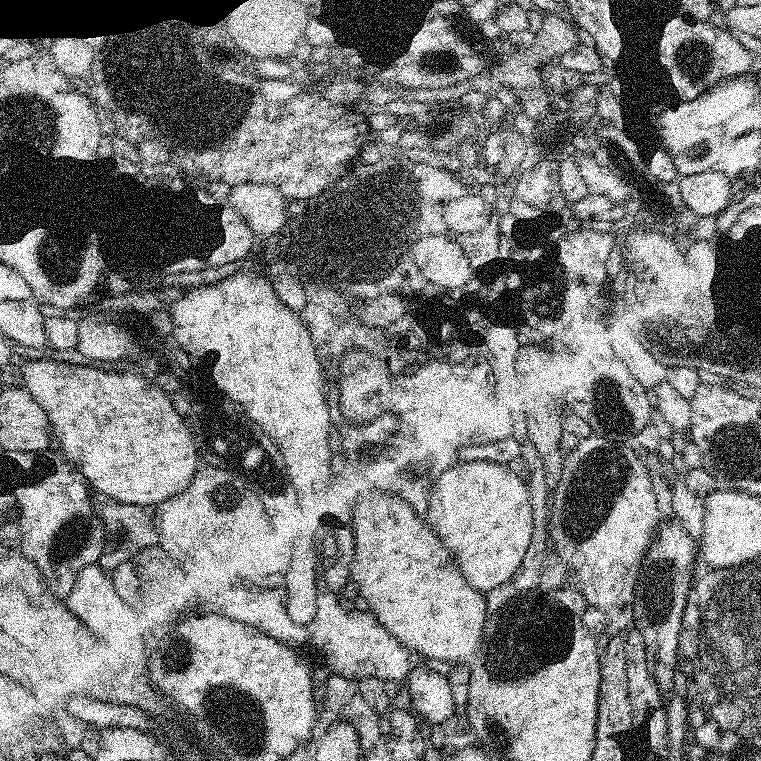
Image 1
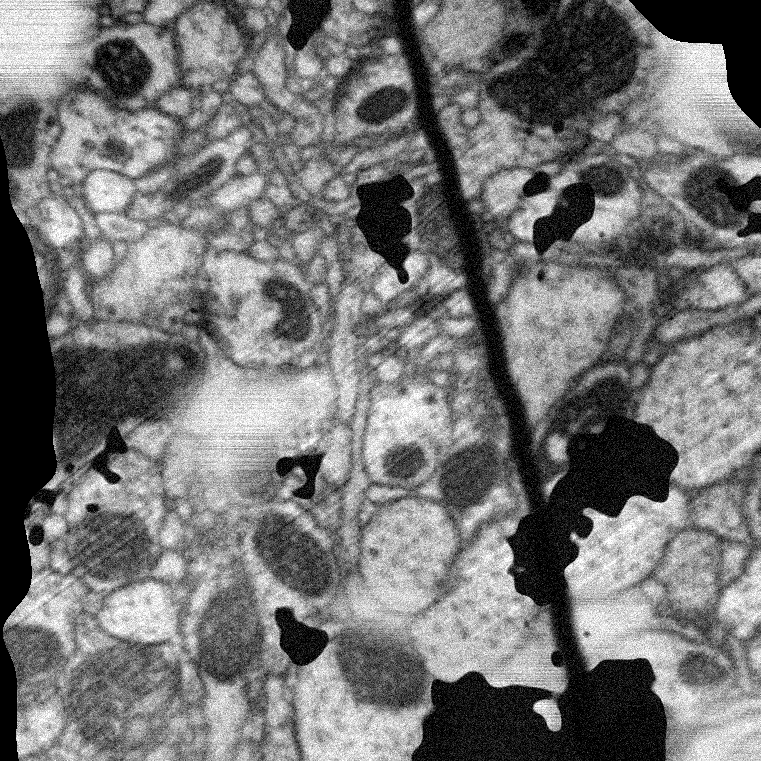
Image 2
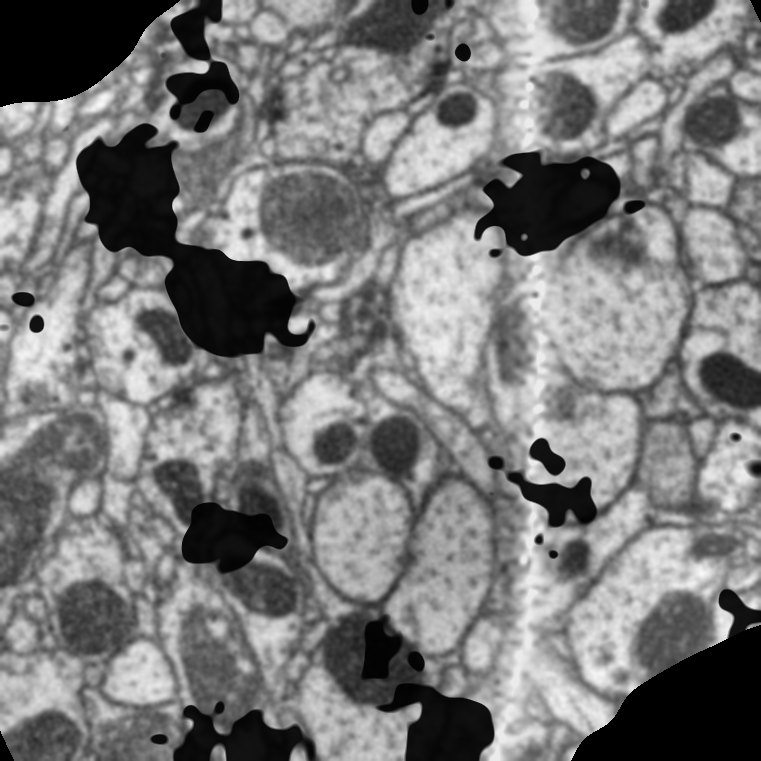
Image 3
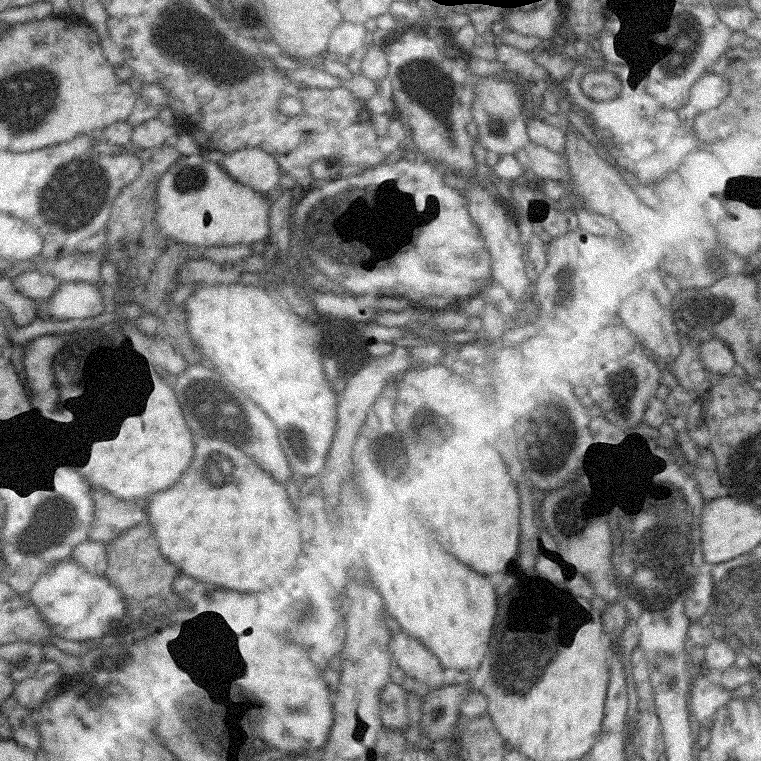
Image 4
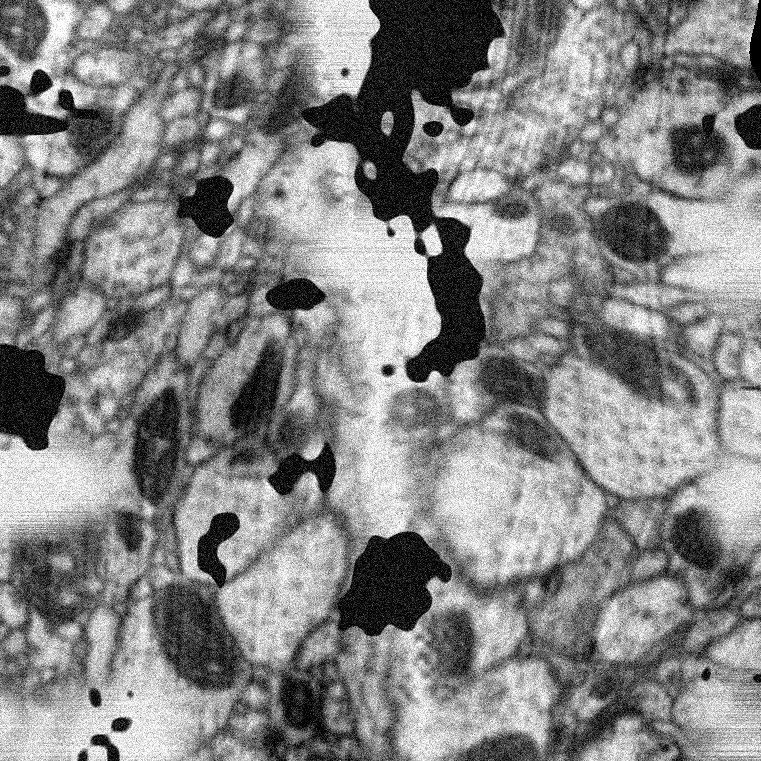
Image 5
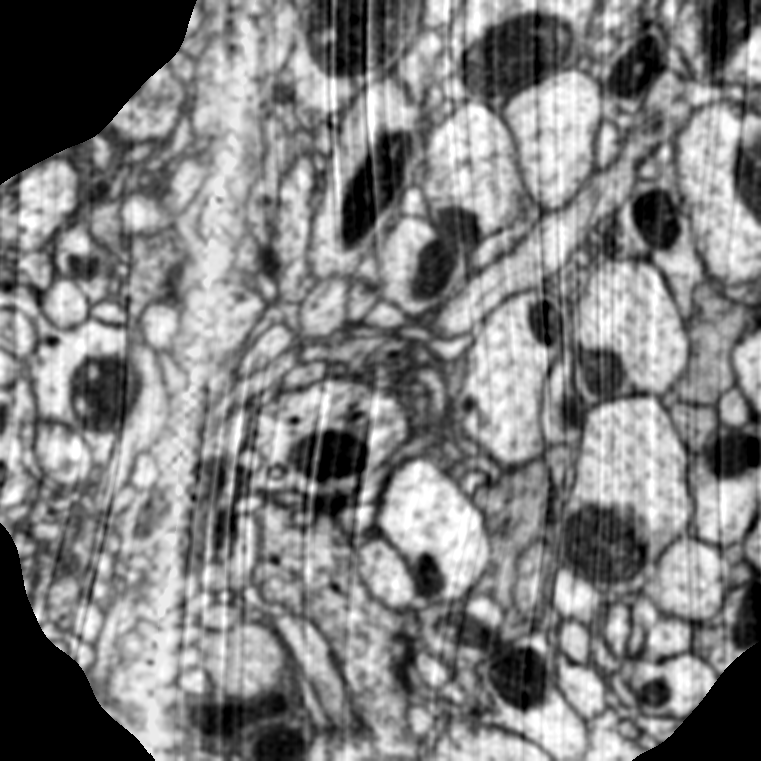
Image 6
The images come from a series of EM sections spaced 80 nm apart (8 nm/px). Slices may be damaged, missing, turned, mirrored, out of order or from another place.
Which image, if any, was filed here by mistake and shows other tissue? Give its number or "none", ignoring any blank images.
none

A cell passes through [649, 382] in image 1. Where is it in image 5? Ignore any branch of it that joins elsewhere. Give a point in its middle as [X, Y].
[81, 312]

